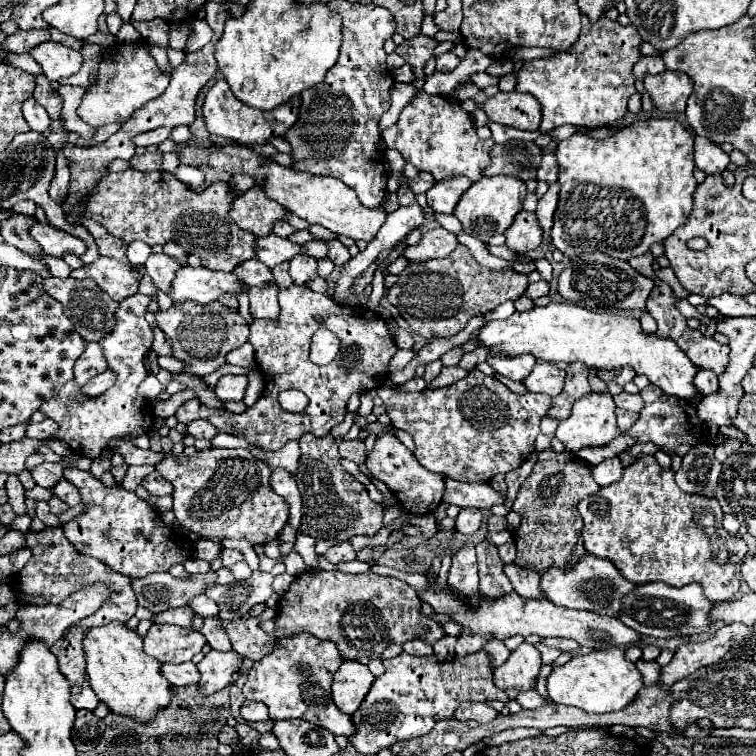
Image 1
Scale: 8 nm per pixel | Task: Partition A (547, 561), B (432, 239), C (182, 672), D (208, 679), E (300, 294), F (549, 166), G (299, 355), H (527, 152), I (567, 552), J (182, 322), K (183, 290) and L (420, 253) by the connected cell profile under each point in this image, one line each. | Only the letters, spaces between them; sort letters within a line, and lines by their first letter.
A I
B L
C
D
E G
F
H
J
K

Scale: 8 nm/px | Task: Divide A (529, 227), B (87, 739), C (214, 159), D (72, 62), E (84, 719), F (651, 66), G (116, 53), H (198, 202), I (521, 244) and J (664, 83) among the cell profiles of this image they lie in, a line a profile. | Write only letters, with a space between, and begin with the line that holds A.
A I
B E
C
D
F
G
H
J

